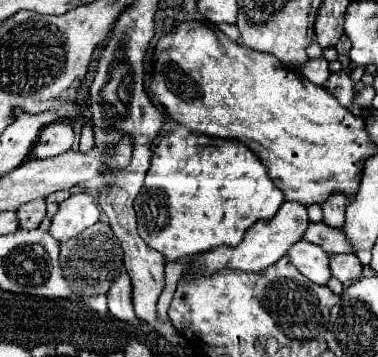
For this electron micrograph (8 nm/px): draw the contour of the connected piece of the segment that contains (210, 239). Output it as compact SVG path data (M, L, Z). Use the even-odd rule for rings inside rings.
M176 124L154 148L146 180L138 198L134 200L134 208L138 214L140 238L150 248L158 250L166 260L176 260L222 244L236 246L242 240L242 234L246 234L254 222L270 220L282 202L284 194L274 186L274 182L270 182L266 166L248 146L242 146L238 140L192 134L190 128Z

